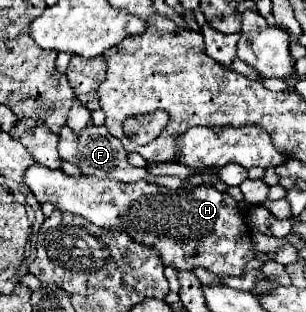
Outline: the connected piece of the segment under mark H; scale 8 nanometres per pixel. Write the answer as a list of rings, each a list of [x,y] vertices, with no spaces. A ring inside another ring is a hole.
[[[33,164],[27,168],[23,182],[31,188],[39,204],[53,204],[61,212],[71,212],[87,218],[91,224],[103,228],[103,230],[123,230],[127,232],[135,242],[141,242],[157,252],[163,266],[173,266],[175,272],[187,272],[195,268],[205,268],[213,274],[221,276],[243,276],[245,266],[257,258],[253,252],[249,226],[245,222],[243,212],[239,210],[237,202],[227,194],[219,192],[213,186],[195,186],[191,188],[179,188],[177,192],[167,192],[167,188],[157,184],[147,184],[145,180],[123,184],[115,180],[99,180],[95,176],[69,176],[61,168],[51,170],[47,166]]]

